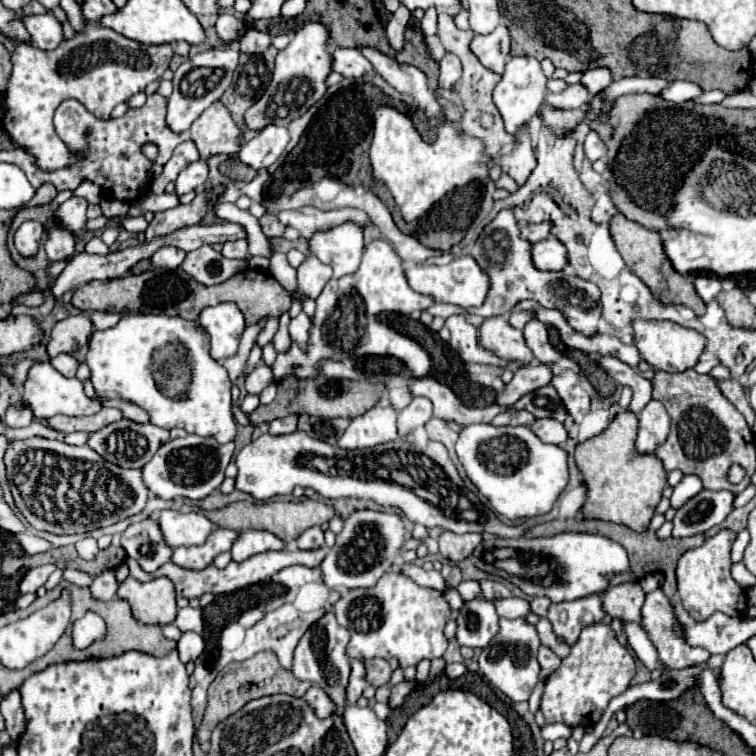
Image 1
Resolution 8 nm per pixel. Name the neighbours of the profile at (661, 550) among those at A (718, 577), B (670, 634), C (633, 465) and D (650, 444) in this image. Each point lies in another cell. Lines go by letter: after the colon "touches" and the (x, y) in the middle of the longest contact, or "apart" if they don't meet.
A: touches (677, 562)
B: touches (664, 593)
C: touches (614, 522)
D: apart

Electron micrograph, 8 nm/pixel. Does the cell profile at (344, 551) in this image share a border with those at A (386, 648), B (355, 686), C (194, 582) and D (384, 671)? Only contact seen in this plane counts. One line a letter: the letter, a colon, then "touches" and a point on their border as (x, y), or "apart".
A: touches (372, 584)
B: apart
C: touches (324, 557)
D: apart

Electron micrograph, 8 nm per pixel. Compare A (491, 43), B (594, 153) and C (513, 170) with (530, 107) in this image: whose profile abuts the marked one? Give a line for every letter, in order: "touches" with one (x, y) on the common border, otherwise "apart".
A: touches (505, 65)
B: apart
C: touches (521, 129)

